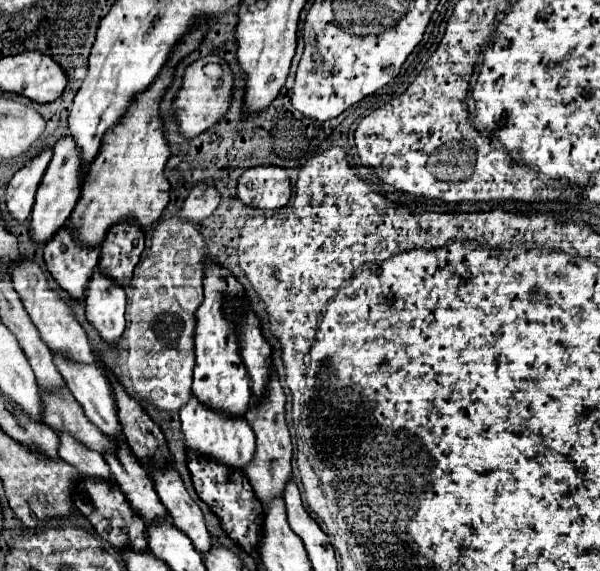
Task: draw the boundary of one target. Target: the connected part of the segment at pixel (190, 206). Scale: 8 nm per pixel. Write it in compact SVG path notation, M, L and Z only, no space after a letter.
M196 184L190 196L184 200L180 214L190 222L202 222L218 208L218 202L220 202L220 192L214 186Z

